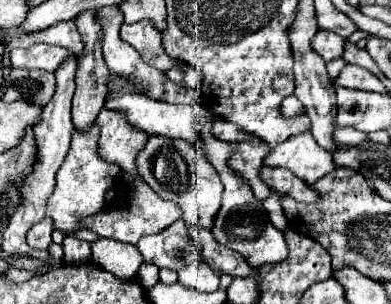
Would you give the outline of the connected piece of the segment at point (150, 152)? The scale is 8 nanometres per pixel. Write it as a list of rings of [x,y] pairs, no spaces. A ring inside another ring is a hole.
[[[152,136],[148,140],[148,144],[144,146],[144,150],[138,154],[138,172],[142,174],[142,178],[146,180],[146,184],[164,200],[172,200],[176,202],[182,212],[184,212],[184,222],[190,226],[200,226],[200,228],[210,228],[210,224],[214,222],[214,216],[218,214],[220,208],[220,200],[222,200],[222,192],[224,186],[220,182],[220,174],[216,172],[216,168],[204,158],[202,150],[186,140],[170,140],[170,138],[162,138],[162,136]],[[158,156],[172,156],[172,160],[176,162],[176,176],[172,180],[172,188],[164,186],[162,182],[158,182],[154,178],[154,162]]]

